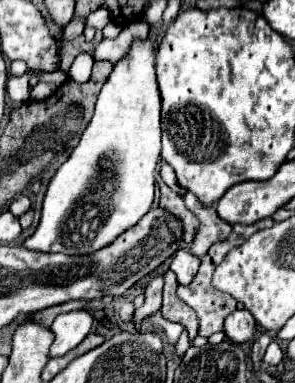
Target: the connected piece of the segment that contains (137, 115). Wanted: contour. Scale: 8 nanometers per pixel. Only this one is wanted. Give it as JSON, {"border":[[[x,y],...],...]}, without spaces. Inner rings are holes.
{"border":[[[150,38],[146,40],[134,40],[130,52],[126,52],[126,56],[122,60],[118,60],[108,76],[108,80],[104,82],[100,94],[98,94],[98,102],[96,102],[96,110],[94,116],[88,124],[88,128],[84,130],[84,134],[80,136],[78,146],[72,150],[72,154],[68,156],[68,160],[56,170],[56,174],[52,176],[46,194],[44,194],[44,206],[42,206],[42,216],[40,216],[40,224],[36,228],[36,232],[26,238],[22,242],[24,248],[28,250],[38,250],[38,252],[64,252],[64,254],[92,254],[104,246],[108,246],[116,236],[120,236],[124,230],[132,228],[152,206],[154,200],[154,172],[156,172],[156,164],[160,158],[160,90],[156,84],[156,48],[154,42]],[[108,158],[112,162],[114,168],[114,176],[112,176],[112,196],[110,196],[110,214],[106,218],[106,222],[96,230],[94,238],[88,240],[72,240],[70,236],[64,236],[64,224],[68,222],[70,214],[76,208],[76,202],[82,200],[84,194],[88,194],[102,178],[100,172],[100,160]]]}

